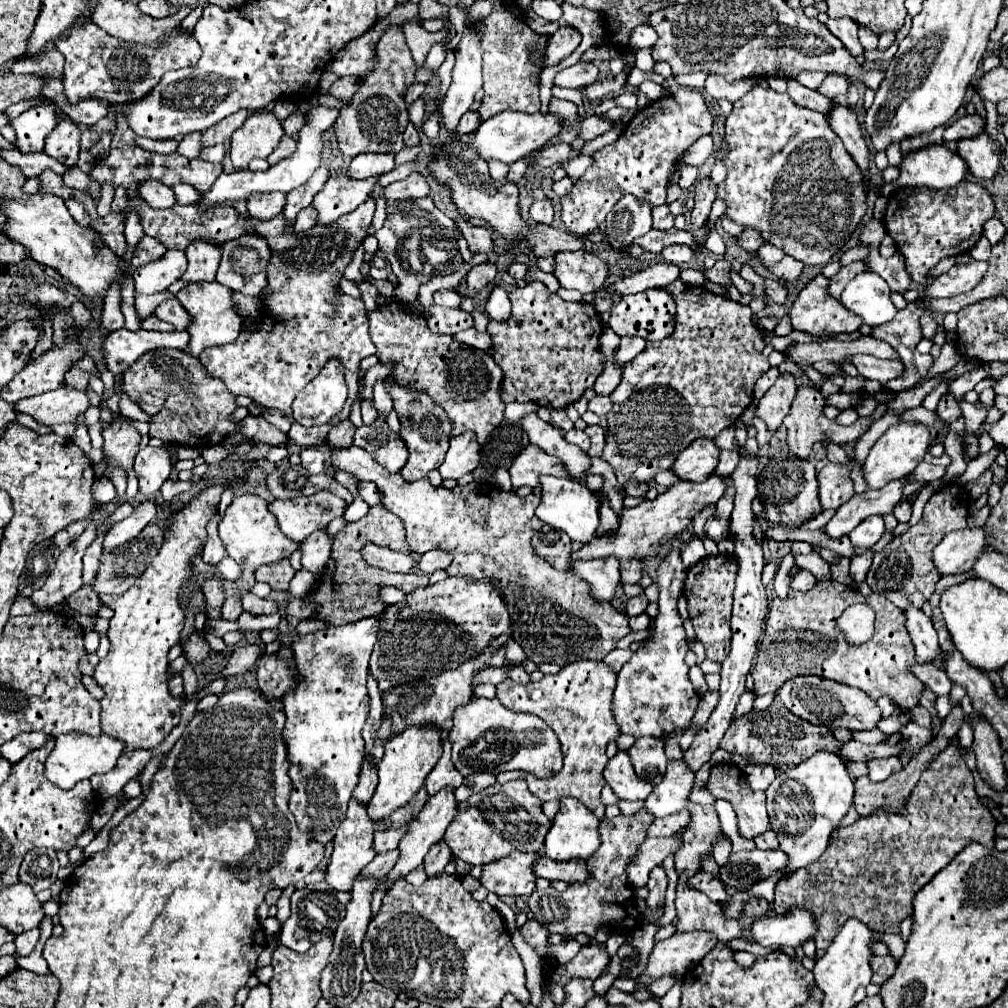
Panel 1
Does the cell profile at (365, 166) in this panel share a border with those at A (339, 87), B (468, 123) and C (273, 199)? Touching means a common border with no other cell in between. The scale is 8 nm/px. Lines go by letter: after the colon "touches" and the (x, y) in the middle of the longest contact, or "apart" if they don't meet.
A: apart
B: apart
C: apart

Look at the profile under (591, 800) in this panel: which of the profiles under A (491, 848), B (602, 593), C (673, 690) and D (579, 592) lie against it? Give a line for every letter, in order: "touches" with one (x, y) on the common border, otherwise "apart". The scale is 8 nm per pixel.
A: touches (527, 786)
B: apart
C: touches (611, 706)
D: touches (582, 660)

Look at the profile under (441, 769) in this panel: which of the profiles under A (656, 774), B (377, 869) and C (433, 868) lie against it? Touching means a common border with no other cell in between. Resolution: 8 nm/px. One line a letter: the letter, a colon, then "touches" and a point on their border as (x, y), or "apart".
A: apart
B: apart
C: apart

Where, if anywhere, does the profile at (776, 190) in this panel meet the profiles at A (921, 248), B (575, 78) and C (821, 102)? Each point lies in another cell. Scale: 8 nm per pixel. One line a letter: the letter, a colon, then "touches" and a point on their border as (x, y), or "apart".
A: apart
B: apart
C: touches (805, 107)

